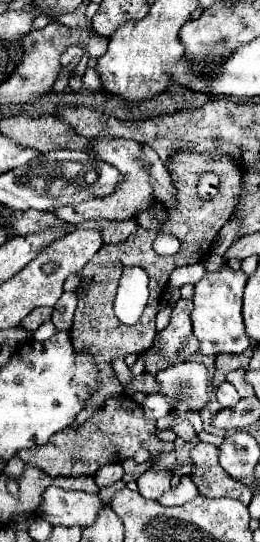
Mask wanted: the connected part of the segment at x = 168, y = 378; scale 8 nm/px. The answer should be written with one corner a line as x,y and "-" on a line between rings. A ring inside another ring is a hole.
183,361
175,367
167,367
155,373
155,381
159,385
157,393
179,401
171,411
171,415
175,417
171,431
175,431
185,441
193,441
195,429
183,415
187,411
199,411
209,403
211,379
207,367
203,363

